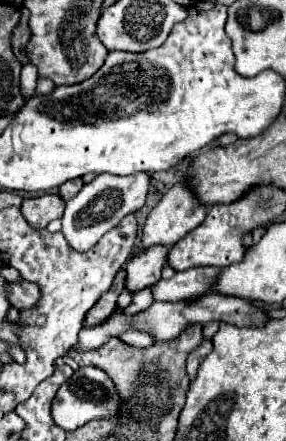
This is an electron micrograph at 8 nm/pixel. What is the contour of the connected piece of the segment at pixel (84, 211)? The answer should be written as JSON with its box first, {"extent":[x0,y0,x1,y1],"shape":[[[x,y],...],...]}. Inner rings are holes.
{"extent":[62,172,150,252],"shape":[[[138,172],[132,176],[112,176],[100,174],[90,184],[86,184],[74,198],[66,202],[66,210],[62,216],[62,234],[68,240],[68,246],[76,252],[86,252],[94,248],[94,244],[112,230],[126,214],[136,212],[144,206],[146,194],[150,188],[150,174]]]}

